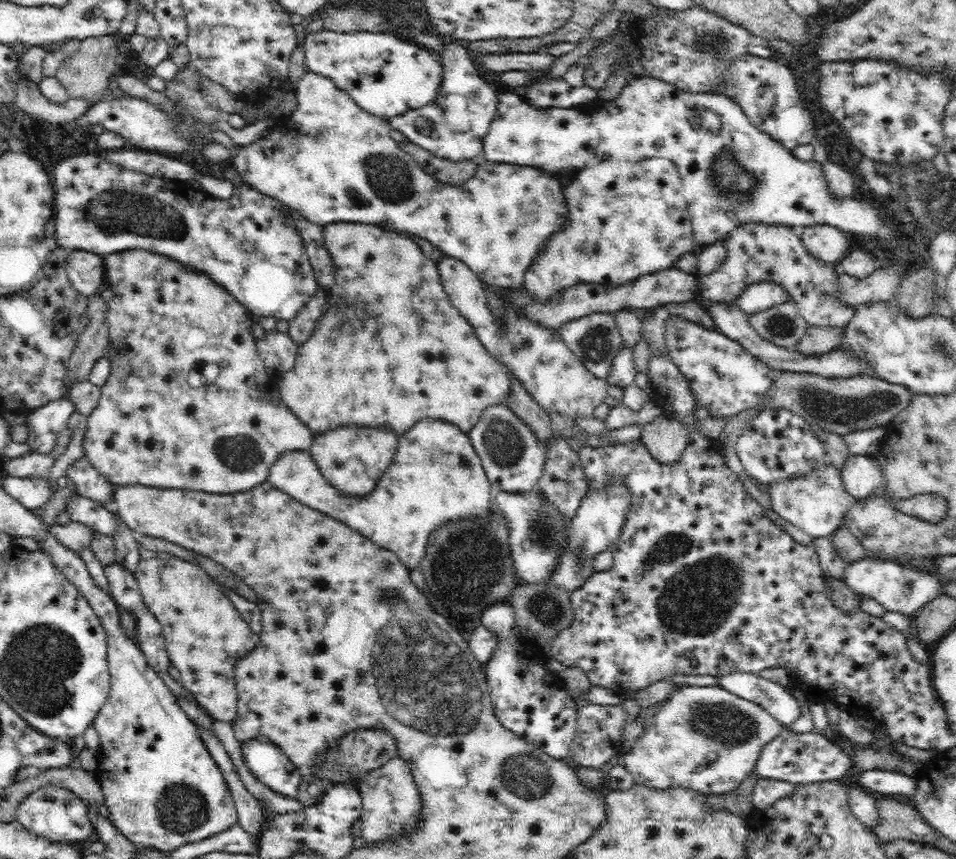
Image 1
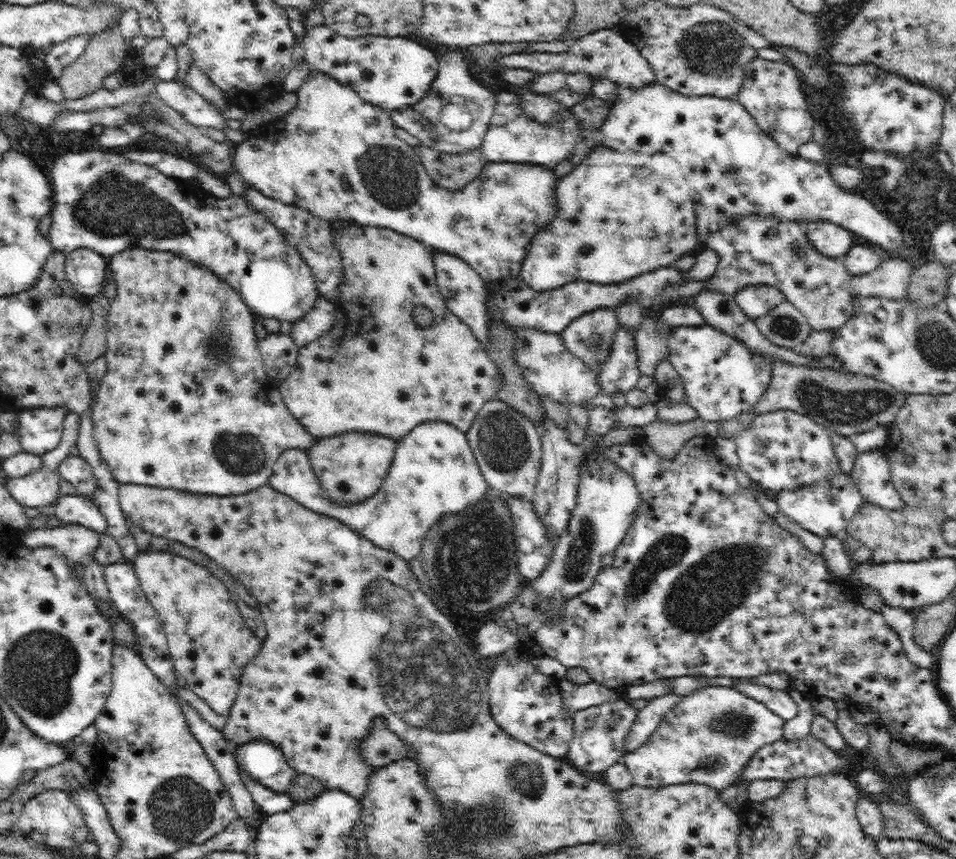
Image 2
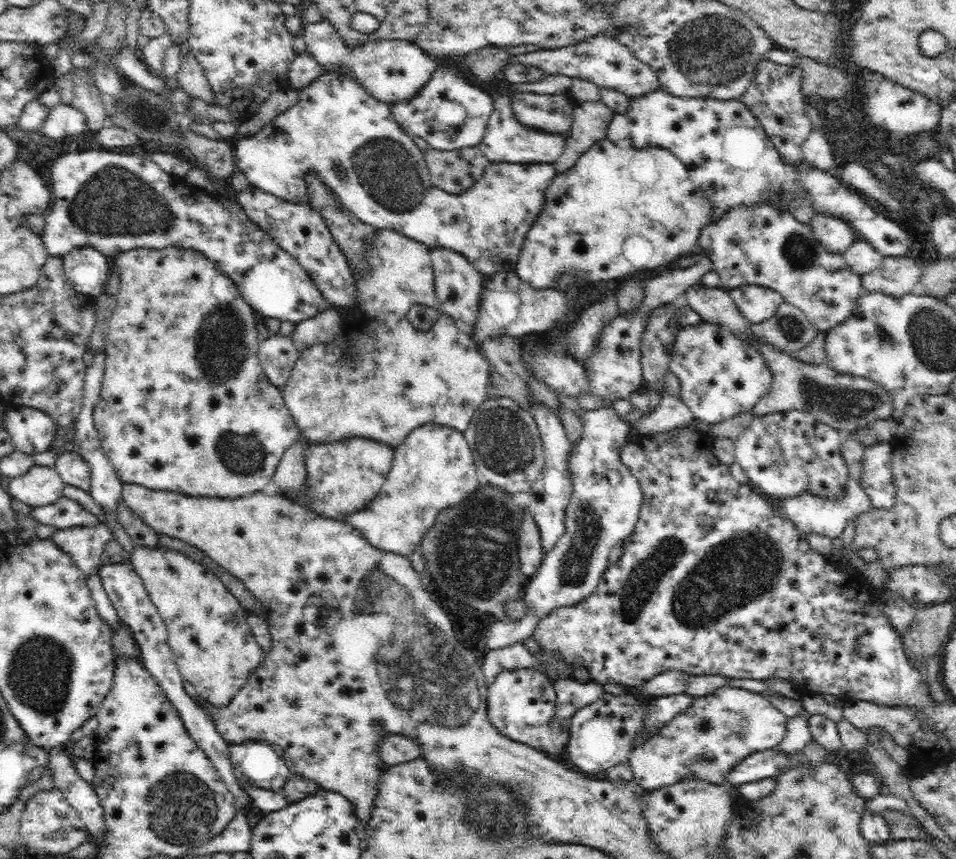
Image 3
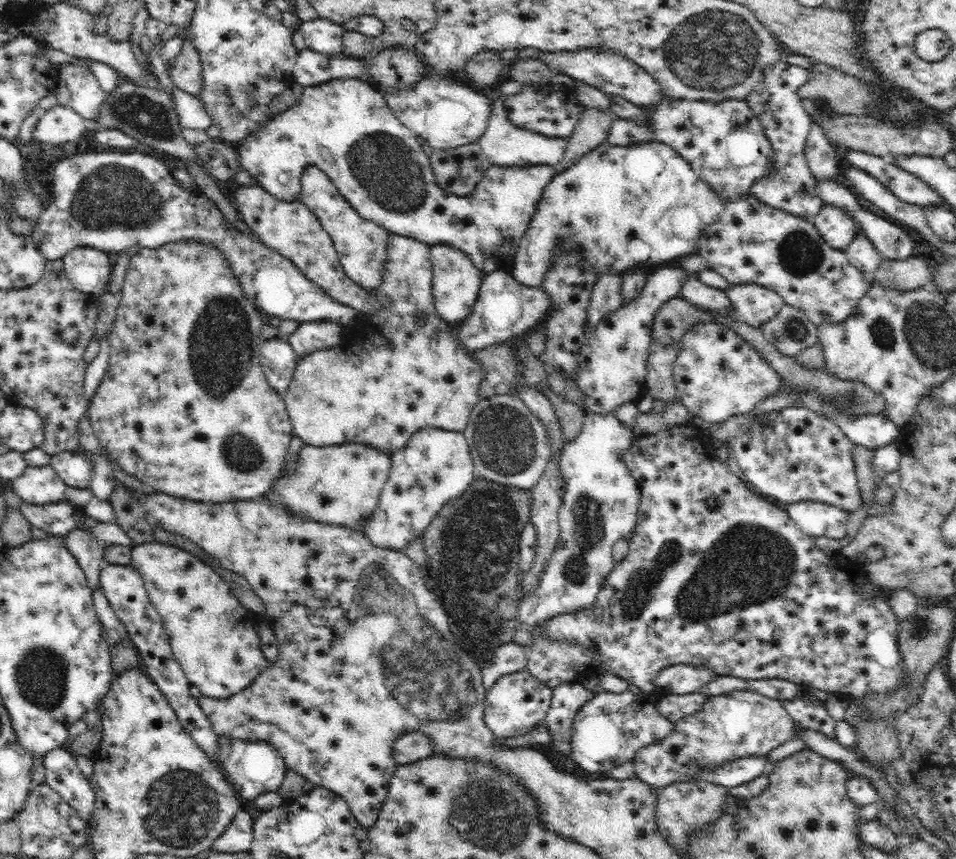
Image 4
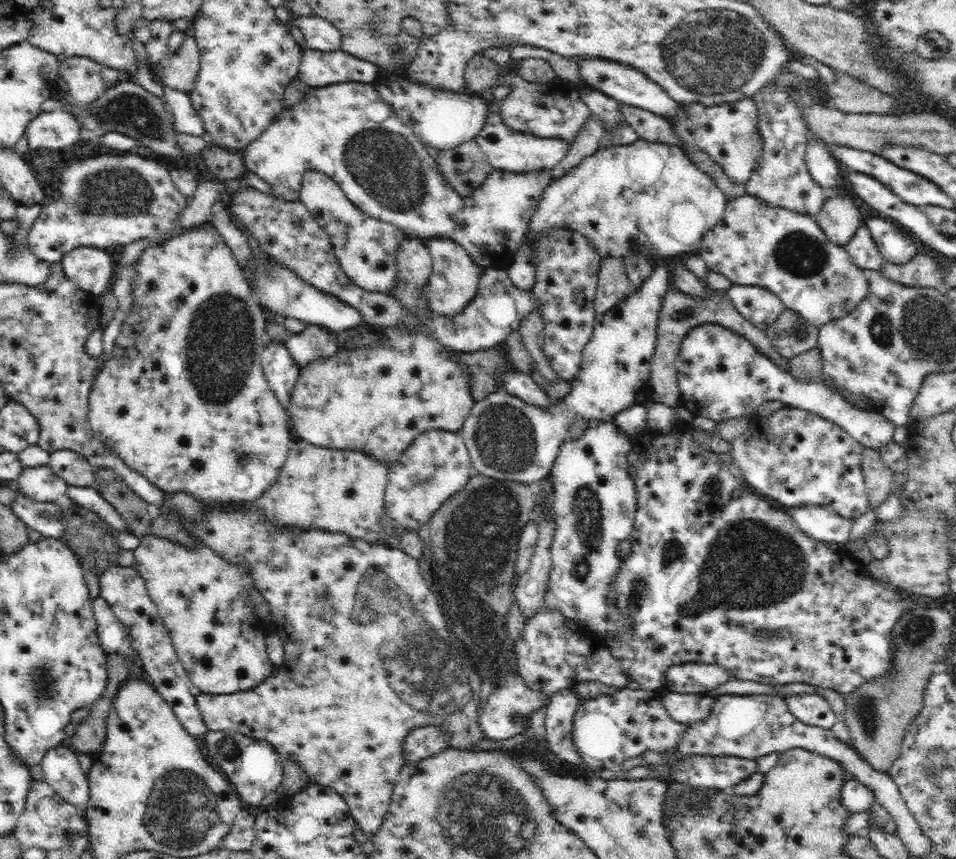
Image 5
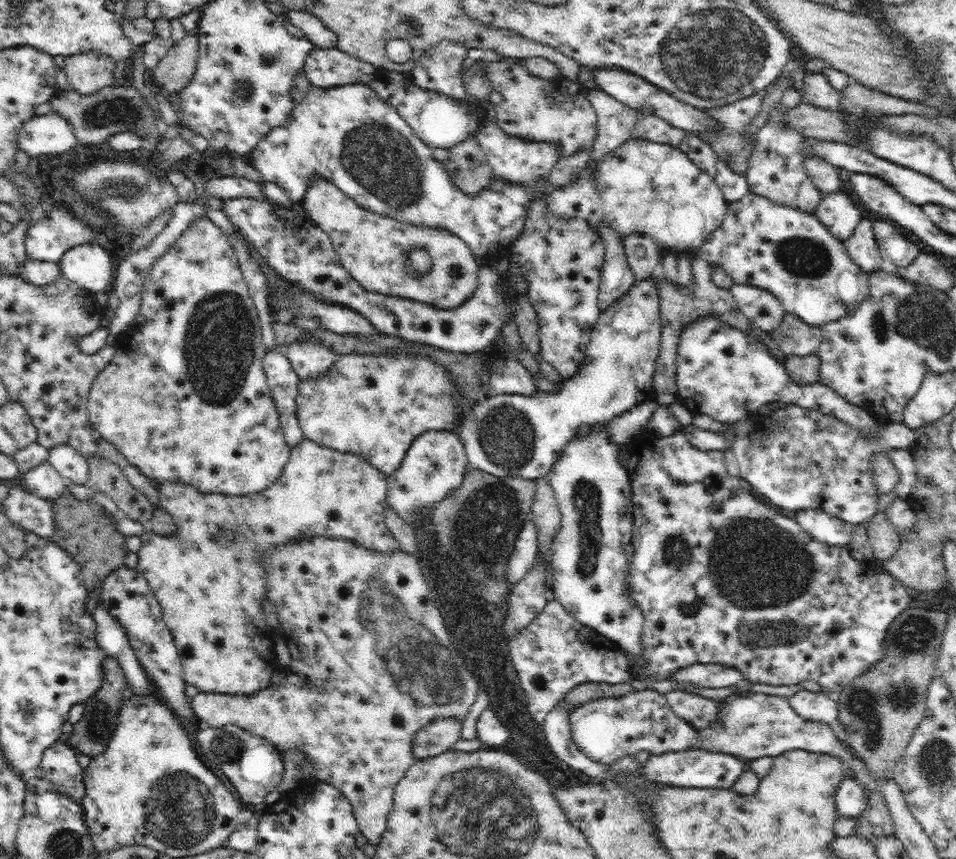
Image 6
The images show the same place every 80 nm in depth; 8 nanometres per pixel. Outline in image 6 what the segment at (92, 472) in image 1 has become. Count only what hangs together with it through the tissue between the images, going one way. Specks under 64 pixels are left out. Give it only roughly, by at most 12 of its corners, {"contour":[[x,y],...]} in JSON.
{"contour":[[67,444],[49,449],[47,462],[66,481],[83,485],[87,458]]}

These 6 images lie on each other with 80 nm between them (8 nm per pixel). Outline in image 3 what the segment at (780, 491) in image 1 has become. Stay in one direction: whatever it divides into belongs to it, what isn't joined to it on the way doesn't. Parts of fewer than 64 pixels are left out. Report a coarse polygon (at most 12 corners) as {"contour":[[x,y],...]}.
{"contour":[[860,482],[843,497],[802,493],[782,510],[801,533],[833,539],[871,508]]}

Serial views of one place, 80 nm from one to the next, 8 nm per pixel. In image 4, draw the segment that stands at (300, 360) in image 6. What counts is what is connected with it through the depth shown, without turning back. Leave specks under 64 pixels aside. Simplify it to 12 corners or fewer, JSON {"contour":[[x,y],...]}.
{"contour":[[304,322],[287,339],[298,359],[332,350],[336,322]]}

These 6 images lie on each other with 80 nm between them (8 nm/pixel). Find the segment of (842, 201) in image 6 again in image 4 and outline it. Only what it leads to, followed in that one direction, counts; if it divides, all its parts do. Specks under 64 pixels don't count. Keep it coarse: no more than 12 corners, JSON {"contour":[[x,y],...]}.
{"contour":[[823,204],[812,219],[821,237],[844,251],[860,232],[843,208]]}

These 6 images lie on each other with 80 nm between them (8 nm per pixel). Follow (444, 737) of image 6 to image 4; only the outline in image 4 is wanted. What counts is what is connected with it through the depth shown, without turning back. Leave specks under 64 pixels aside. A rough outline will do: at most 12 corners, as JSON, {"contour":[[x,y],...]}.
{"contour":[[416,730],[396,738],[398,765],[432,756],[433,744]]}

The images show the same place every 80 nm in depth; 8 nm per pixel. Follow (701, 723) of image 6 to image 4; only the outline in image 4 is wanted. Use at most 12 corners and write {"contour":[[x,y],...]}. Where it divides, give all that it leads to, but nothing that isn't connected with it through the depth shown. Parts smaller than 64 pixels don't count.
{"contour":[[668,694],[658,712],[670,722],[697,713],[707,697]]}

